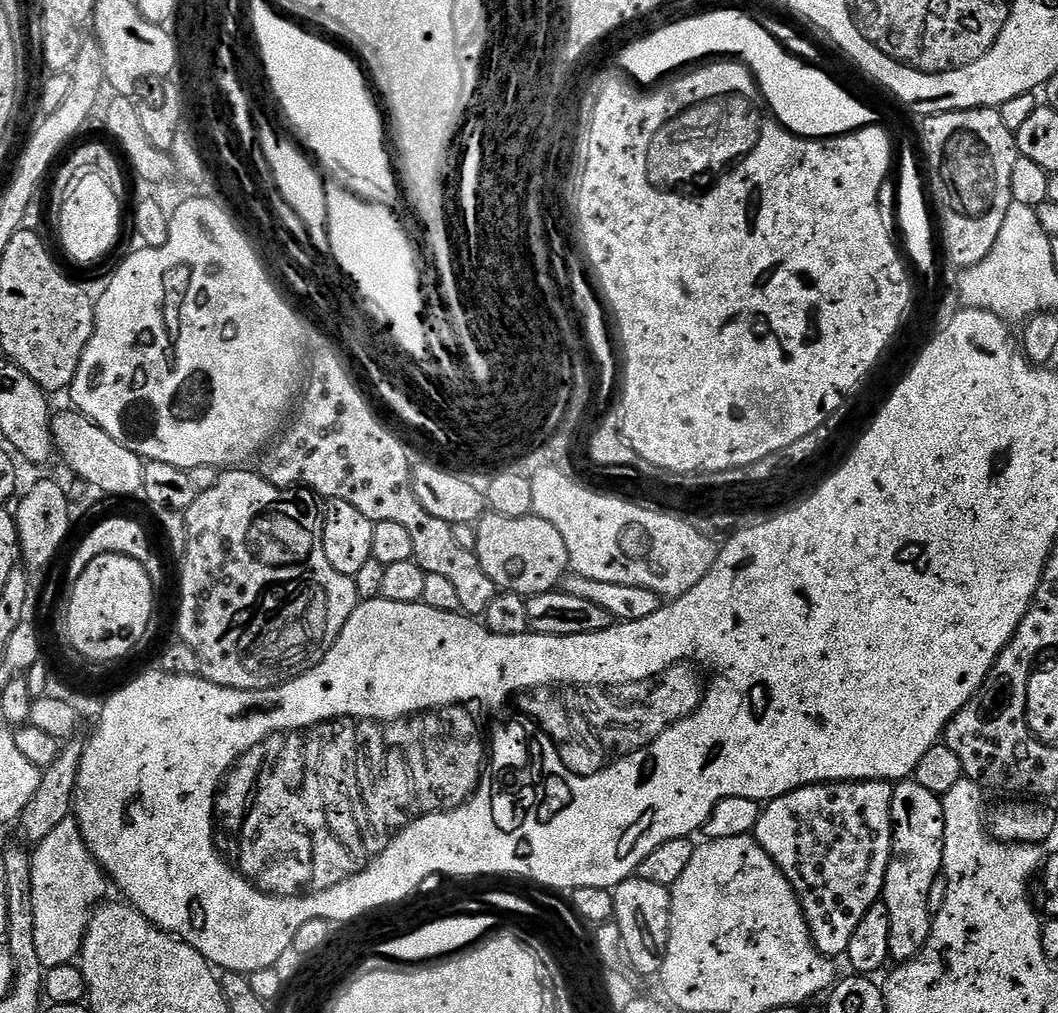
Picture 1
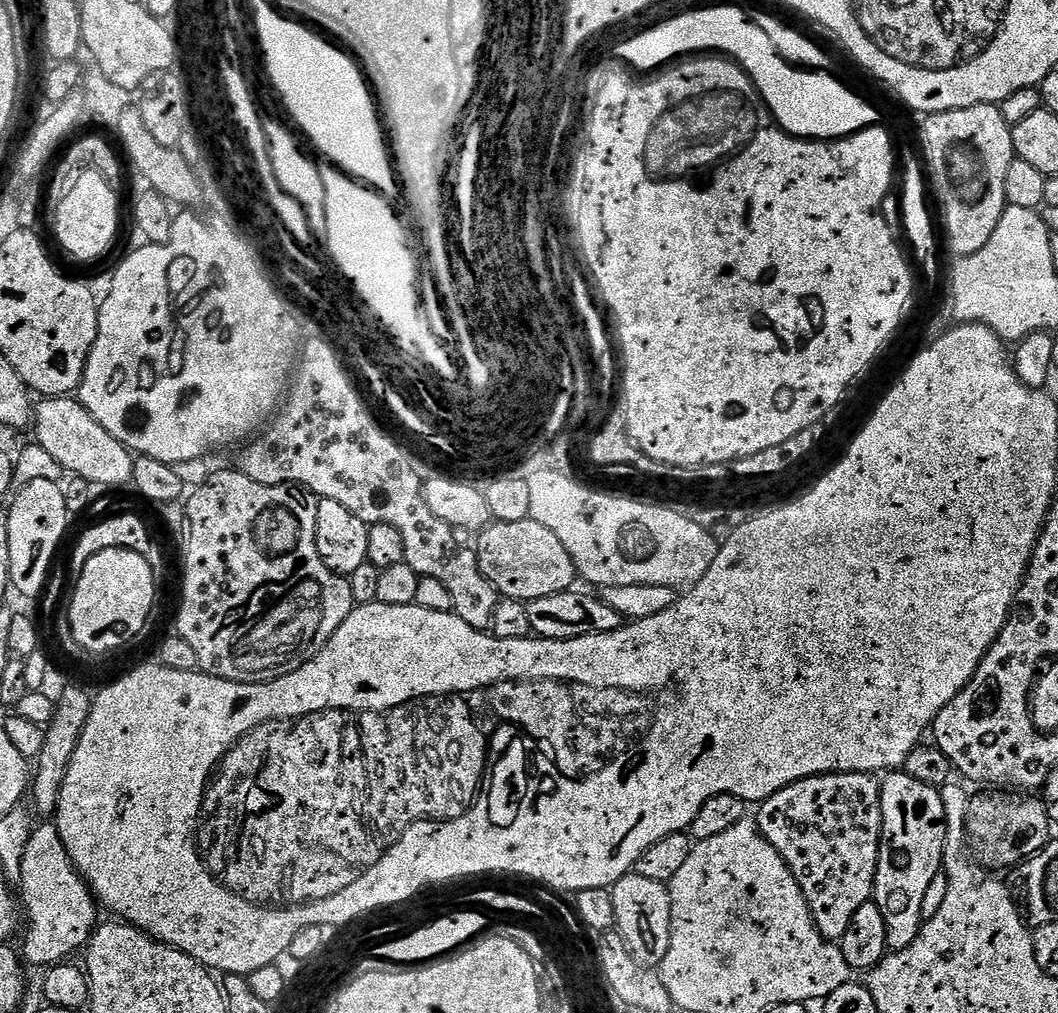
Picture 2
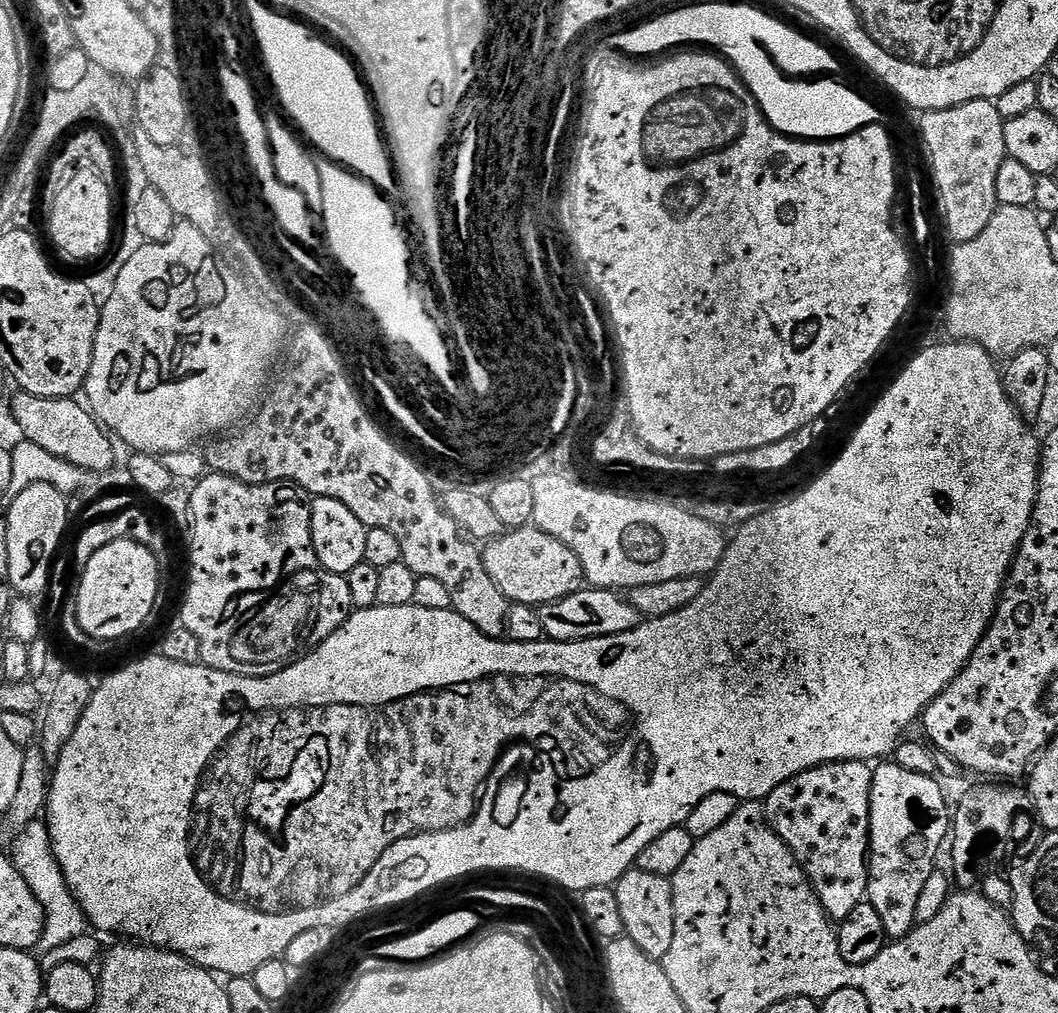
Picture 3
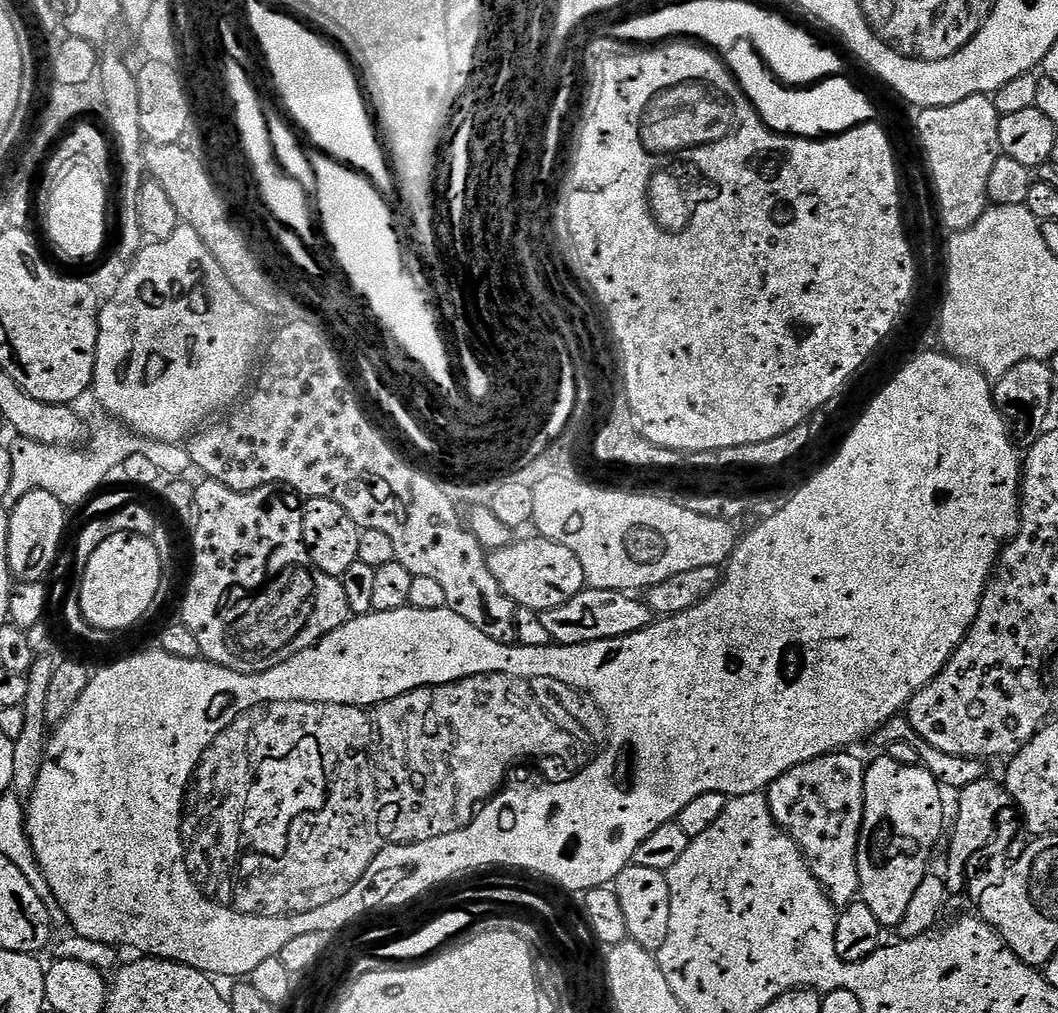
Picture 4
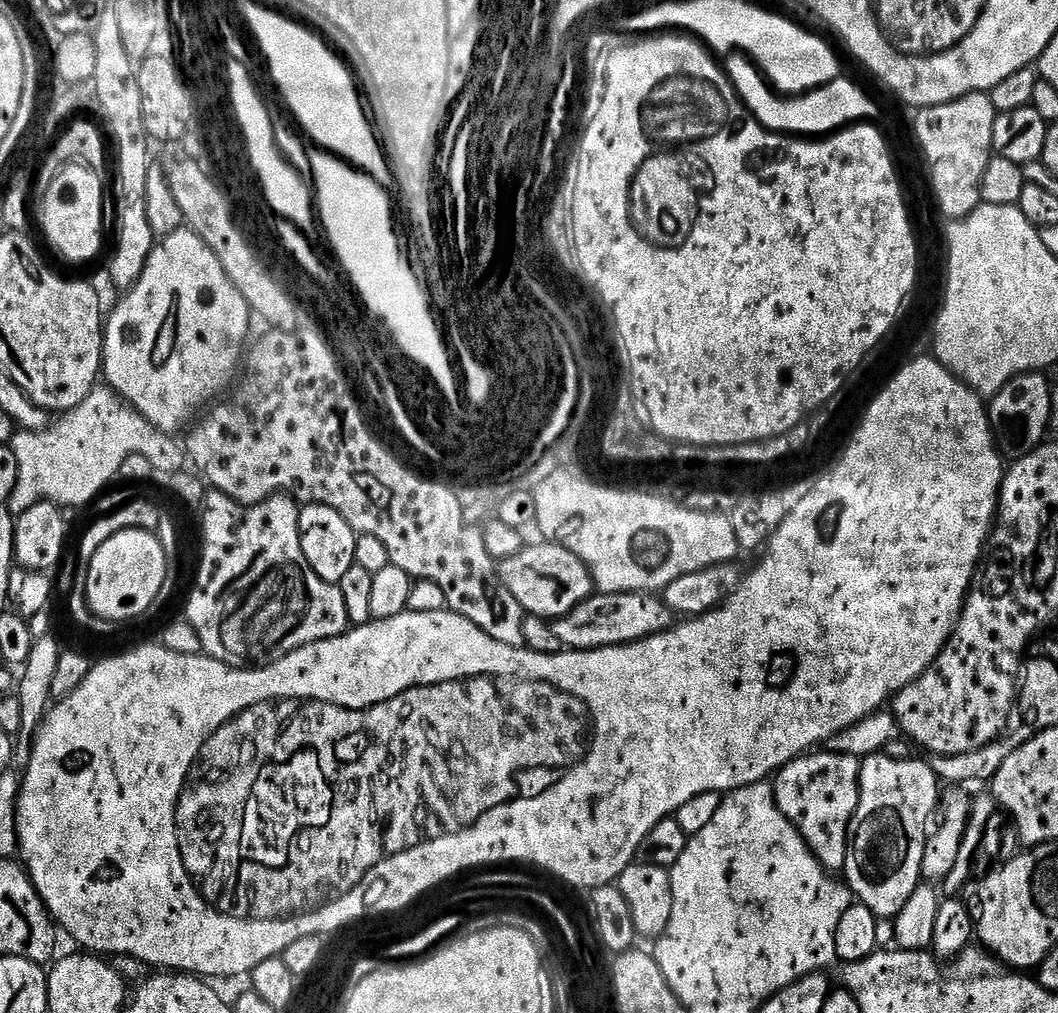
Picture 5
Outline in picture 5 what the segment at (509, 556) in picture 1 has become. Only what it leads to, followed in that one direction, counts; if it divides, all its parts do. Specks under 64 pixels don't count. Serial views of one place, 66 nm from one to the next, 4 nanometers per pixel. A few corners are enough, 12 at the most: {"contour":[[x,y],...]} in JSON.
{"contour":[[561,544],[499,561],[527,615],[555,622],[593,595],[588,567]]}

